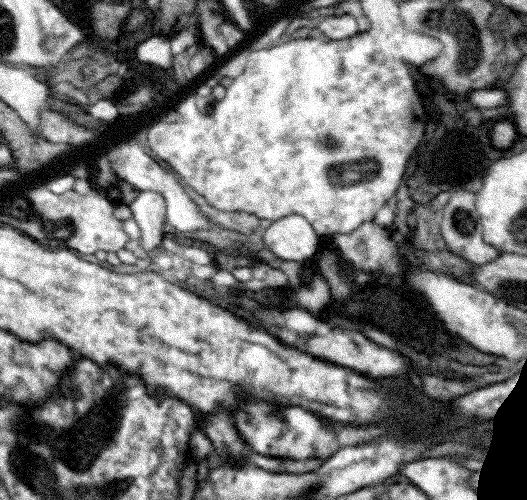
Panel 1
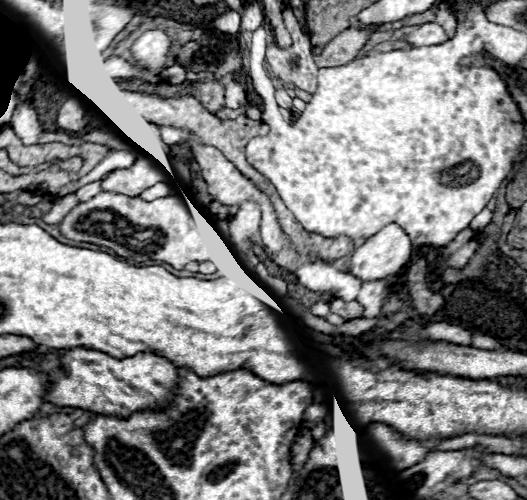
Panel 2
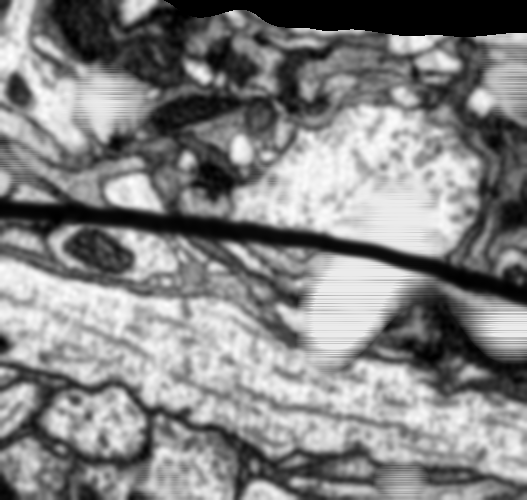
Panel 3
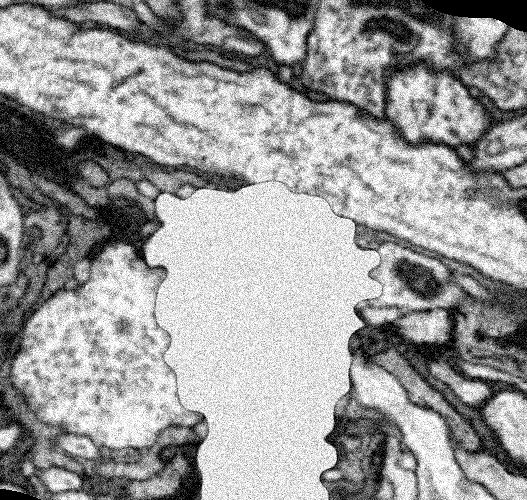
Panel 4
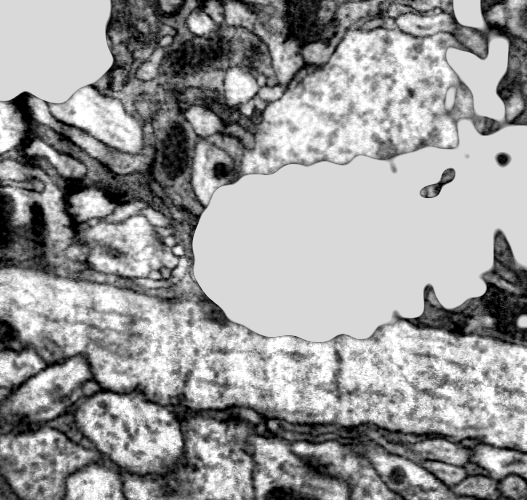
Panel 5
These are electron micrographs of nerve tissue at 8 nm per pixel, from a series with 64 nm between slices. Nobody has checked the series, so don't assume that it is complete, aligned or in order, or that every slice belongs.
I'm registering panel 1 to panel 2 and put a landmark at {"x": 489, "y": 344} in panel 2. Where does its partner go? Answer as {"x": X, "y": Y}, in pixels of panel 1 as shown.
{"x": 402, "y": 347}

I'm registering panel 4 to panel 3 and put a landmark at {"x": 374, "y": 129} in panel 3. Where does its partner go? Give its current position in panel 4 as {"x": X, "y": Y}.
{"x": 124, "y": 420}

